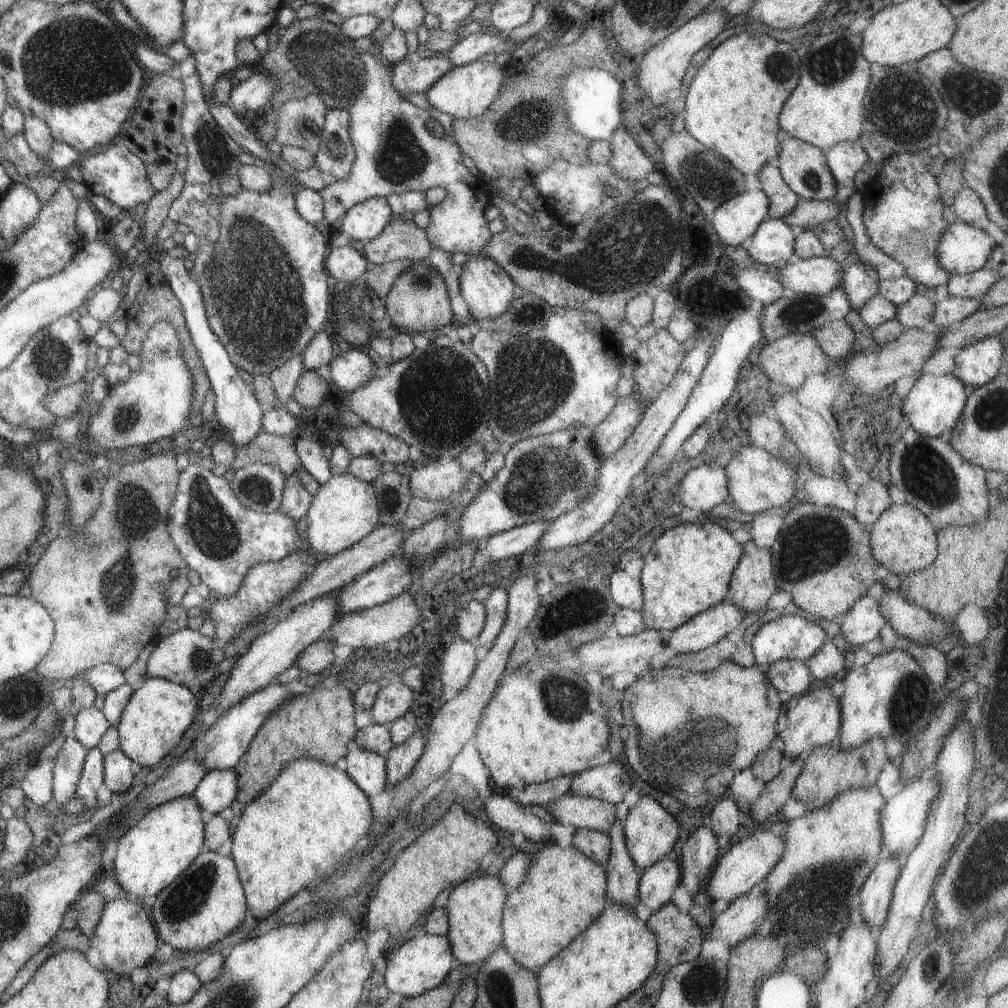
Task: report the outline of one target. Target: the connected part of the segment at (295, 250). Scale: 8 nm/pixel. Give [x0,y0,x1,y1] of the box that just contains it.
[199,164,335,376]

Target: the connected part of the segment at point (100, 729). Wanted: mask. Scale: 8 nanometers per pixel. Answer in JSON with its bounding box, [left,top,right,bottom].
[73,706,109,750]

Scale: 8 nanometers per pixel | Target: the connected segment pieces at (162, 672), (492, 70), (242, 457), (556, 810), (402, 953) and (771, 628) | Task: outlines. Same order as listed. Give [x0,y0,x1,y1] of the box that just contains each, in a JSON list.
[[144,629,223,691],[423,61,504,119],[229,432,319,494],[545,790,616,833],[383,933,455,997],[749,613,825,668]]

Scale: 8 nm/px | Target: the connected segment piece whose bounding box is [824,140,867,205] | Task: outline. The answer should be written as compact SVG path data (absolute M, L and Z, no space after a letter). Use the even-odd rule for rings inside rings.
M855 140L837 142L824 152L824 157L836 186L836 193L830 201L835 205L841 205L846 202L850 194L853 194L853 190L843 188L843 184L852 180L855 173L863 166L867 155L864 148L861 148Z

